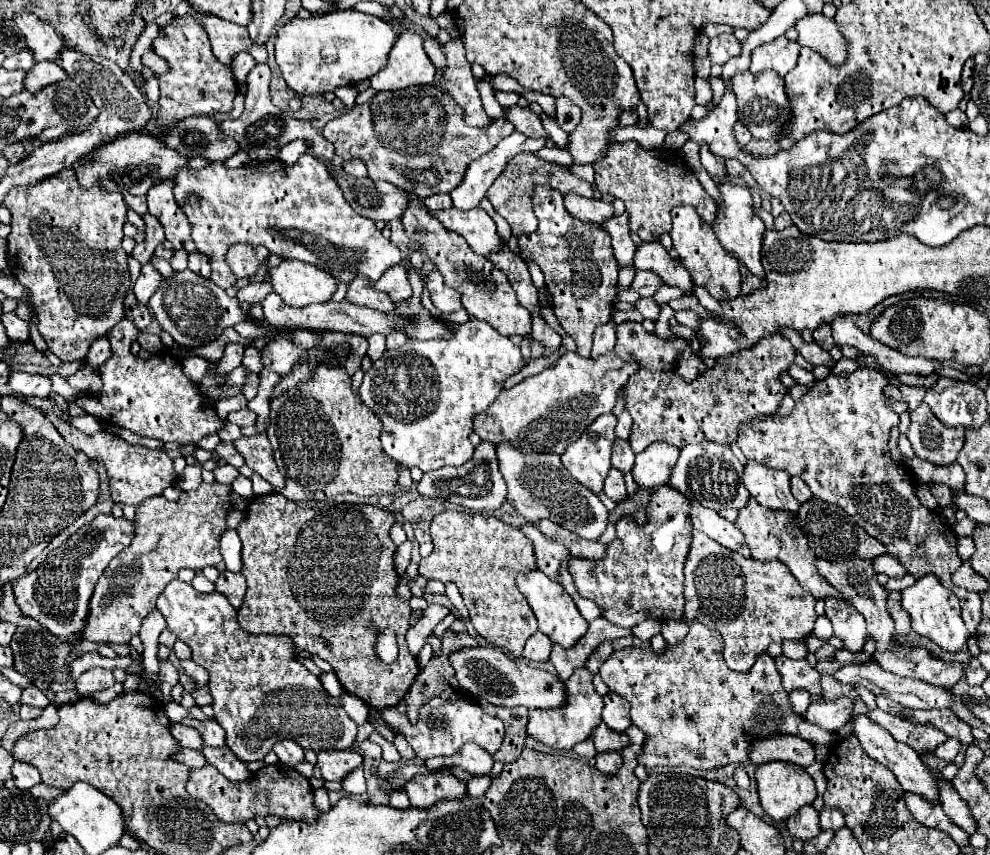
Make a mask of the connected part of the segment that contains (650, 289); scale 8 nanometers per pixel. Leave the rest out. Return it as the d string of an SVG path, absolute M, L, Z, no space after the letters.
M636 270L636 276L634 276L634 282L630 288L634 288L640 296L652 296L656 294L656 290L662 286L662 278L652 272L652 270Z

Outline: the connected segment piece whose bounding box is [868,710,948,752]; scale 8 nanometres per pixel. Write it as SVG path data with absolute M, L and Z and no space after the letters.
M870 712L868 714L876 724L880 724L882 728L886 728L894 740L900 740L902 744L908 744L910 748L914 748L916 752L932 752L938 744L946 742L948 736L944 736L940 730L932 728L932 726L916 726L900 716L892 716L886 712Z

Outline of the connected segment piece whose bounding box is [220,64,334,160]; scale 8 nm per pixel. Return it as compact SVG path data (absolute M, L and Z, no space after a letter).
M256 64L252 68L252 72L248 72L246 76L246 108L242 112L242 116L238 120L228 120L222 122L220 128L226 134L232 134L232 138L240 144L240 148L250 150L254 146L272 146L272 148L282 148L288 142L302 138L302 140L312 140L314 142L314 156L324 156L328 160L334 158L334 148L332 142L324 140L320 136L320 132L316 132L310 122L304 120L296 120L288 114L282 114L282 110L278 106L272 104L270 100L270 66L268 64Z

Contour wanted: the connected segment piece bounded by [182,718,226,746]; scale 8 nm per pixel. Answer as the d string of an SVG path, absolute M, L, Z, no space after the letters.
M184 718L182 720L184 726L192 726L200 732L204 744L208 746L224 746L226 744L226 732L222 730L222 726L216 720L196 720L196 718Z

